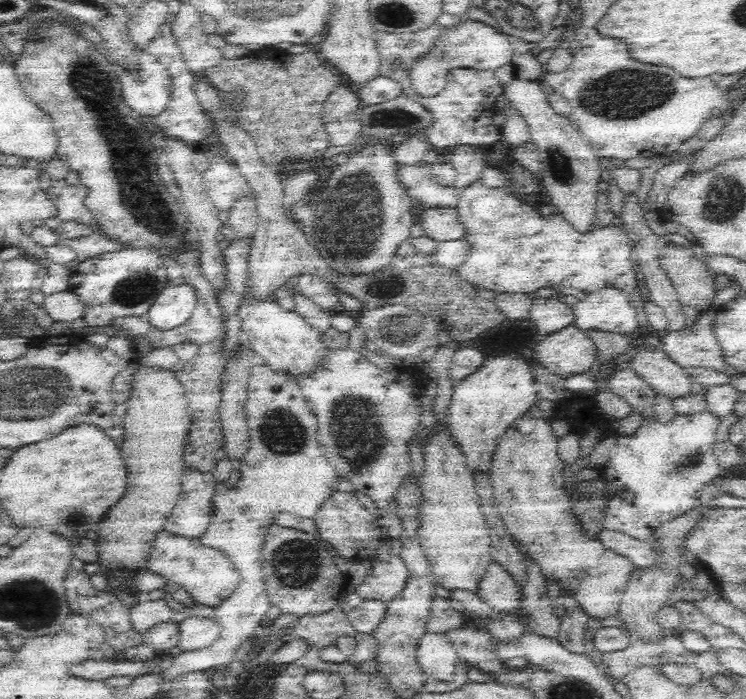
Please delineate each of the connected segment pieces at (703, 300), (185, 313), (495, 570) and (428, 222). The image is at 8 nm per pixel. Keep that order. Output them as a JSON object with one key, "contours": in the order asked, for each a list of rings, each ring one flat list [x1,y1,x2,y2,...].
{"contours":[[[668,243,659,264,674,286,688,321,698,319,711,308,716,295,716,275,703,261,689,256,687,248]],[[168,284,148,310,148,320,154,328,172,330,190,319,197,302,198,295,192,286]],[[492,561,488,564,482,580,478,582,476,594,492,607,492,615,498,613,518,615,522,589,498,563]],[[456,207,424,209,419,223,424,234,438,243,466,238,466,229,457,219]]]}

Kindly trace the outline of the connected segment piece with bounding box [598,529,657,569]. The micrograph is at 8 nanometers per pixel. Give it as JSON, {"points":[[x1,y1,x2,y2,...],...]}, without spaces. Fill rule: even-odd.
{"points":[[604,529,600,532,599,541,620,556,625,556,632,564,640,568,651,567,656,562,657,554,652,540,636,540,622,532]]}

